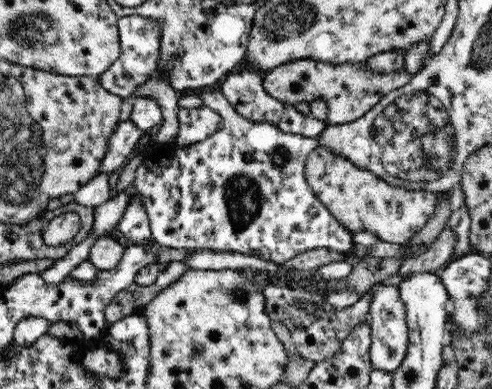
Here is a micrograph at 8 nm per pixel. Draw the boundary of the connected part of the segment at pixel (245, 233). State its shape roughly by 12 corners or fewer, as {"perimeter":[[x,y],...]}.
{"perimeter":[[239,115],[144,155],[87,239],[40,274],[59,286],[115,233],[129,197],[152,241],[283,265],[349,253],[306,182],[317,137]]}

